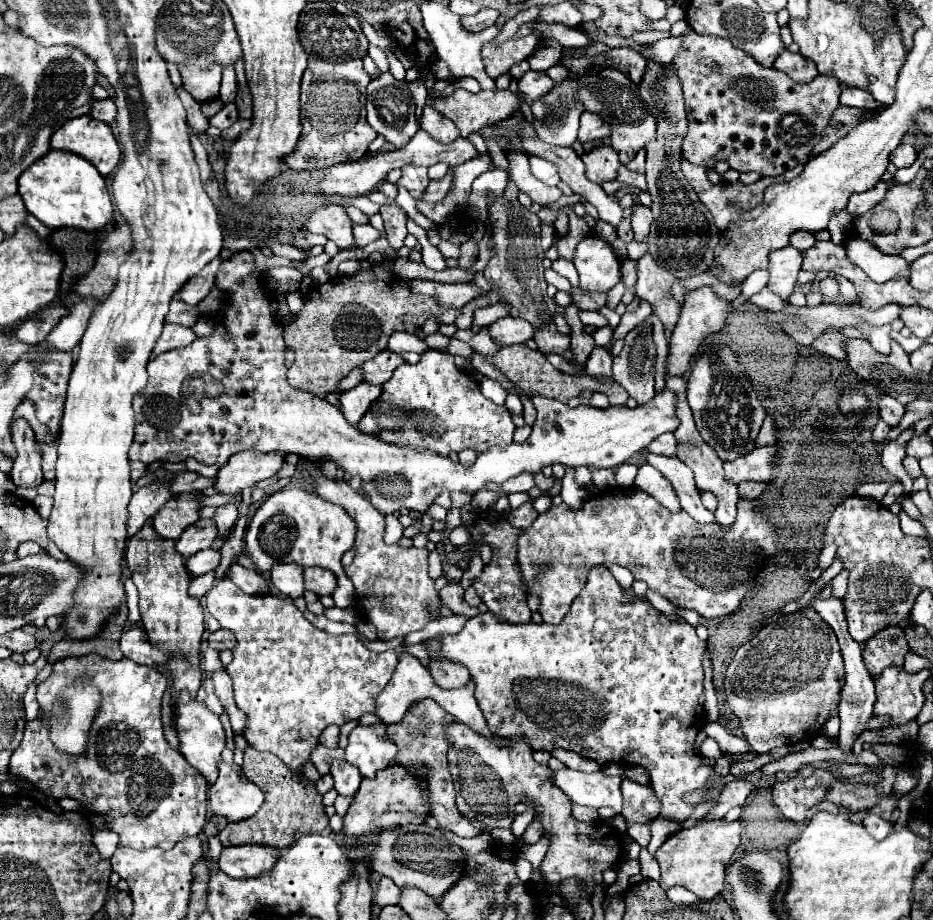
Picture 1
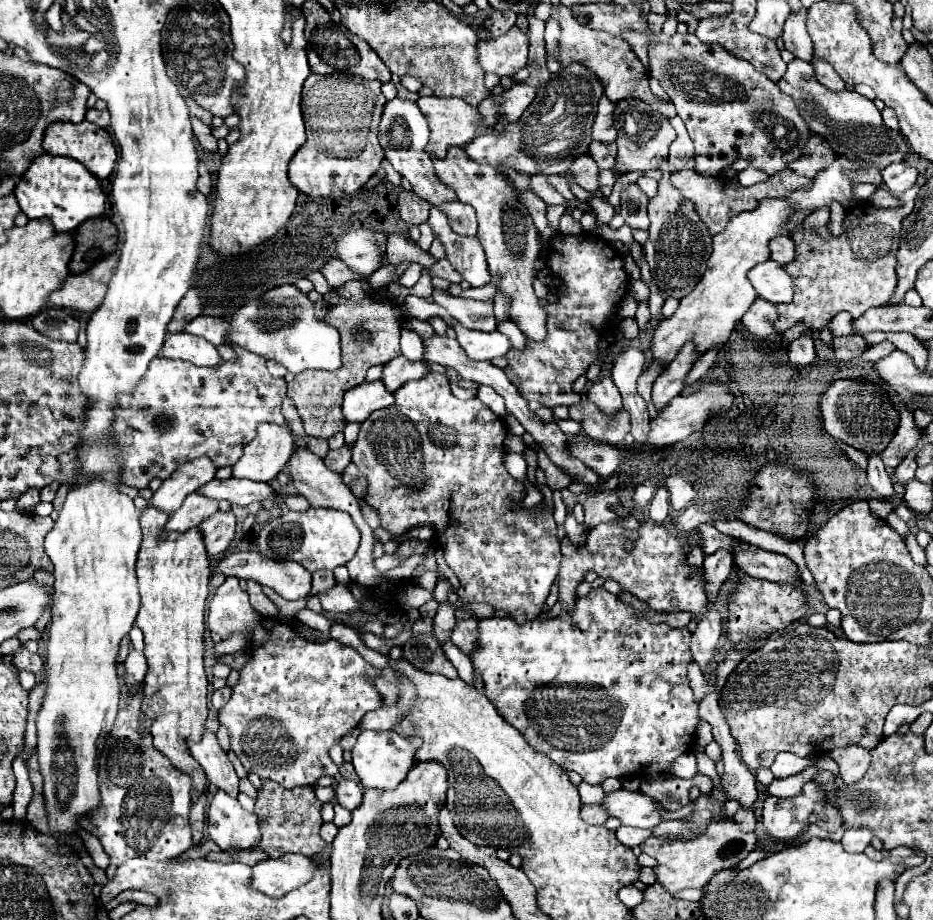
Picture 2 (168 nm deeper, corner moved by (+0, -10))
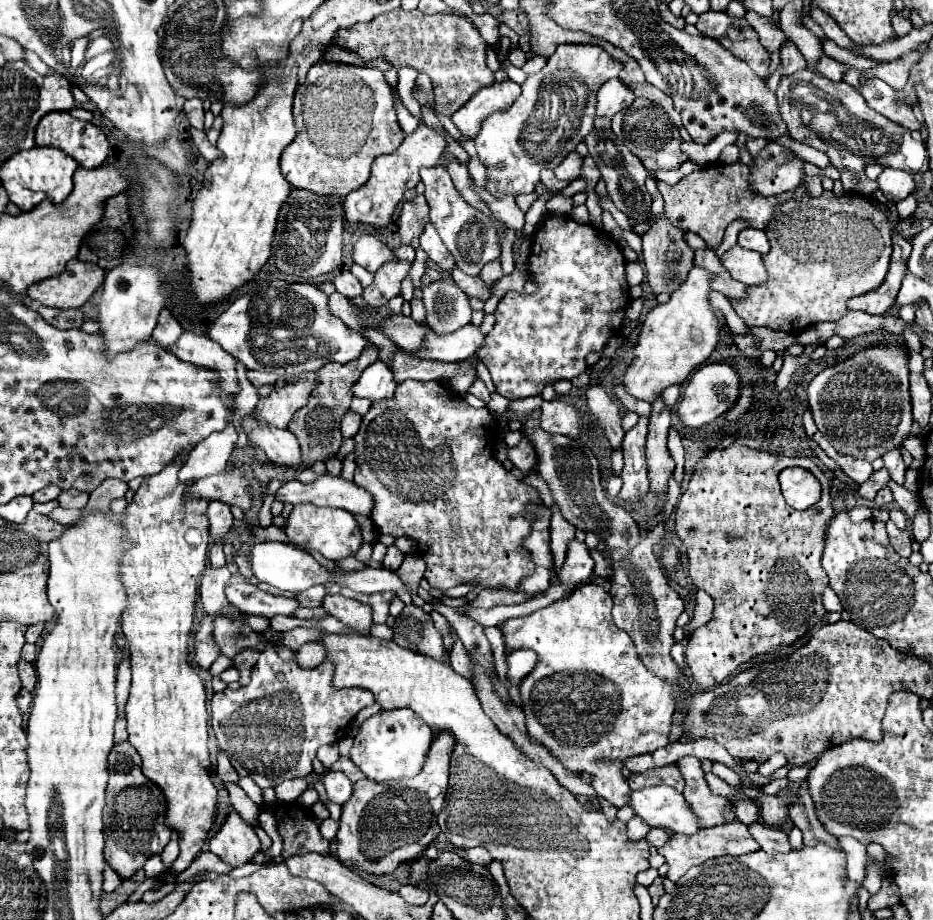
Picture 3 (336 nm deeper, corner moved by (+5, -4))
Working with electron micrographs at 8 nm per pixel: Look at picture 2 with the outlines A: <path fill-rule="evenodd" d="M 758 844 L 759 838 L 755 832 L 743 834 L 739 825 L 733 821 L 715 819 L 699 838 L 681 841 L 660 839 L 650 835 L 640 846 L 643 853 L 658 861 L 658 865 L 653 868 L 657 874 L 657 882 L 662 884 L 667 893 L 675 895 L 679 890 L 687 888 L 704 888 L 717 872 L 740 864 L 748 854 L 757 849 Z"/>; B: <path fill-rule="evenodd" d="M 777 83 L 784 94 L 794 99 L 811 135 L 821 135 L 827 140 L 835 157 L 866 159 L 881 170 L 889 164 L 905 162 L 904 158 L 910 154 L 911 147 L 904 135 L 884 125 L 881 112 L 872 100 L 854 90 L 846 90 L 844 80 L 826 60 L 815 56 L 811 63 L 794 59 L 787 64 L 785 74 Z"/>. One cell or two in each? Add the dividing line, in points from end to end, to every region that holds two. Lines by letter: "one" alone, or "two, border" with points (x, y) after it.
A: one
B: two, border (811, 63), (814, 76), (824, 86), (836, 91), (845, 89)

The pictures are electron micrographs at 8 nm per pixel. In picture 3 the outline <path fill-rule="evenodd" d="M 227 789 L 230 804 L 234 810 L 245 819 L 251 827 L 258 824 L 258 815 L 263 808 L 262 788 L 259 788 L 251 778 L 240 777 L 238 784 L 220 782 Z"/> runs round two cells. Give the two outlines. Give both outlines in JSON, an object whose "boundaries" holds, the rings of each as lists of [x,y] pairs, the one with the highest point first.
{"boundaries":[[[[240,777],[238,781],[239,787],[241,787],[242,790],[245,791],[247,796],[255,802],[258,806],[263,808],[264,805],[264,800],[263,800],[263,795],[262,793],[262,788],[259,788],[251,778],[248,777]]],[[[224,781],[220,782],[220,784],[227,789],[231,807],[233,807],[234,810],[240,814],[241,818],[245,819],[251,827],[257,825],[261,807],[255,804],[238,784]]]]}

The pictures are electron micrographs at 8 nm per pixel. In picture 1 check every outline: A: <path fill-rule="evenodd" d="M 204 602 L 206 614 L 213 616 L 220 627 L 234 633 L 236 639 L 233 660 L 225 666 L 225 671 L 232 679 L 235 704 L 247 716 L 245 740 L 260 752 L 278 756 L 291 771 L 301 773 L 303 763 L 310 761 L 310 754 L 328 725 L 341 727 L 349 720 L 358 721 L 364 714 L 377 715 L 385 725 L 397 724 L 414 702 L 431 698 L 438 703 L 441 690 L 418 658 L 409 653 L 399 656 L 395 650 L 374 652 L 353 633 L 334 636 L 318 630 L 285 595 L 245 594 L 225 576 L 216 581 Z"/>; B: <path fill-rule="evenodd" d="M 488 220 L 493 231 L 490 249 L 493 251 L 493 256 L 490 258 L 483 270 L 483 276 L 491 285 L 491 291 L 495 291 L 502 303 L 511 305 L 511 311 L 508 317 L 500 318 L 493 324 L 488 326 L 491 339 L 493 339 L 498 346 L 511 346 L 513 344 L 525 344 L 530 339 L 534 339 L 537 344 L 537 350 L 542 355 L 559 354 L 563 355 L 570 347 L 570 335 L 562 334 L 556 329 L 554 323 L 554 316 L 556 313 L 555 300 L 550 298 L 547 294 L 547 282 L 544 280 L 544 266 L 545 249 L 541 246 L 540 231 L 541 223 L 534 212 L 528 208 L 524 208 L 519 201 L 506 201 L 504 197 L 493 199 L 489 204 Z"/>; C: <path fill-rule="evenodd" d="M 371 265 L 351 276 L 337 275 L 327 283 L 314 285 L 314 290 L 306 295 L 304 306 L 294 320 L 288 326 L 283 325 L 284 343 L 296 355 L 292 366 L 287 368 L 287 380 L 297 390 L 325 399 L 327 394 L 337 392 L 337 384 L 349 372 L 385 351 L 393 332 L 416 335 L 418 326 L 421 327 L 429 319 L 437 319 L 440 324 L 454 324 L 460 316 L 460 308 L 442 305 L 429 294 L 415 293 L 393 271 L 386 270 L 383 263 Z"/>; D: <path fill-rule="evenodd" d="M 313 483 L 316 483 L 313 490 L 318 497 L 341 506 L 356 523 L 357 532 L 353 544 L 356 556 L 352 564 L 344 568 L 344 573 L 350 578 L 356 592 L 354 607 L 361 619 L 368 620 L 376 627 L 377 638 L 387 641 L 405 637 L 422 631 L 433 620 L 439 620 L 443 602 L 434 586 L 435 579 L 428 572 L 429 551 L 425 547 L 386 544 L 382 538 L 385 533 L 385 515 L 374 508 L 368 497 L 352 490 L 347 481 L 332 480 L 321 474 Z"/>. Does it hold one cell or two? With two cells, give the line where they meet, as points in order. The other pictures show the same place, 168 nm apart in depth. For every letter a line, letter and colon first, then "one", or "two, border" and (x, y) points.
A: two, border (399, 656), (397, 666), (390, 679), (375, 699), (376, 714)
B: two, border (510, 315), (525, 319), (534, 328), (534, 338)
C: one
D: one

